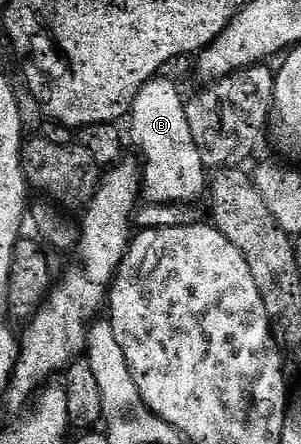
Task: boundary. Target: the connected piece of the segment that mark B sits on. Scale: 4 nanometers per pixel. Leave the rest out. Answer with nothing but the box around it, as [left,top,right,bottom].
[129,78,209,204]

